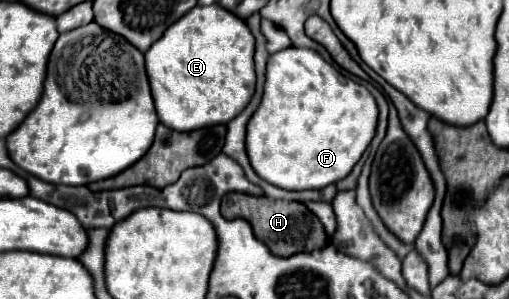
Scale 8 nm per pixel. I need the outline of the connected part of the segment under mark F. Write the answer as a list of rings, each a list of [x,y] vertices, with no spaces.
[[[309,48],[281,50],[267,60],[263,98],[247,126],[253,170],[277,188],[321,190],[345,178],[375,136],[377,104],[361,84],[343,76]]]

